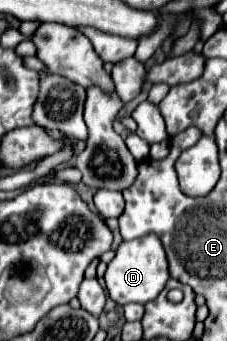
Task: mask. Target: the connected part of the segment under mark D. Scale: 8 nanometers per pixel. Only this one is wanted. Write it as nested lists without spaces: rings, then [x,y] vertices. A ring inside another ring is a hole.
[[[147,235],[143,239],[133,239],[133,241],[123,241],[105,271],[107,293],[119,305],[127,305],[127,303],[145,305],[147,301],[153,301],[163,291],[167,279],[169,279],[167,257],[165,257],[163,245],[159,243],[157,235]]]

